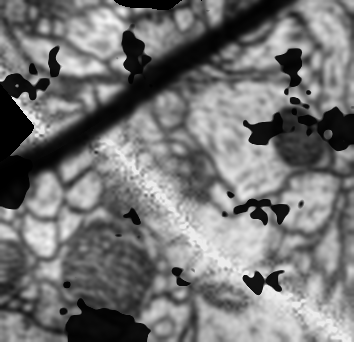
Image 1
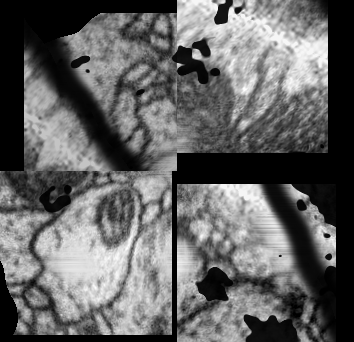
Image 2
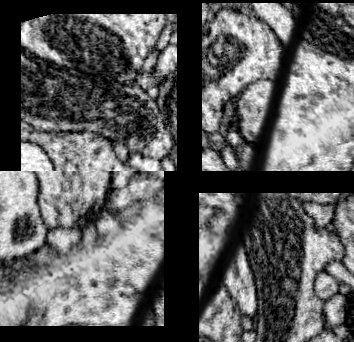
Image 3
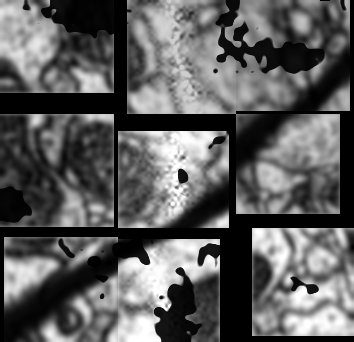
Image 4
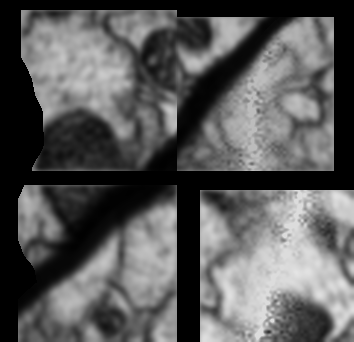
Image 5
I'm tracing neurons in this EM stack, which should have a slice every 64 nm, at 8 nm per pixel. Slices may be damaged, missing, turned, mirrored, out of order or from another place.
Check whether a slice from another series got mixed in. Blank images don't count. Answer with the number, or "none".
3

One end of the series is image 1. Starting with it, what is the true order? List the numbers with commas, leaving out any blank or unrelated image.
1, 4, 5, 2

